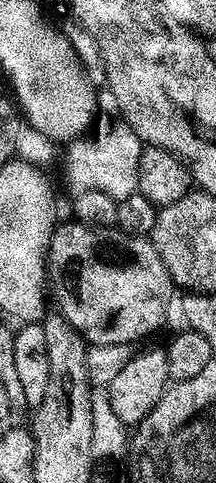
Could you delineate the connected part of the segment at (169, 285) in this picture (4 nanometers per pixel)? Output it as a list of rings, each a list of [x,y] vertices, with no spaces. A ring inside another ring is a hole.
[[[68,223],[56,225],[48,250],[47,276],[51,281],[52,299],[53,296],[57,299],[56,307],[67,318],[67,322],[75,326],[77,333],[85,337],[86,345],[136,345],[136,340],[151,335],[164,322],[169,299],[175,293],[173,279],[169,276],[167,266],[163,266],[163,258],[159,258],[159,250],[155,250],[152,239],[144,235],[130,235],[105,226]]]

